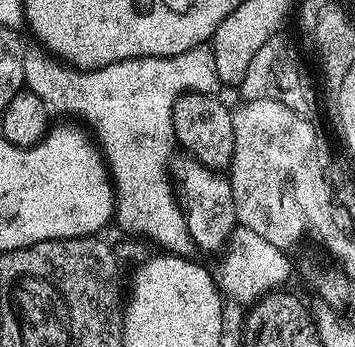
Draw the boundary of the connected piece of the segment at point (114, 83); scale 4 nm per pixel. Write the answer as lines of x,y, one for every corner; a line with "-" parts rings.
45,48
26,49
25,59
23,60
23,76
25,77
25,89
30,90
35,96
39,96
39,100
43,100
46,110
54,115
65,114
61,116
73,116
69,114
82,114
87,123
85,123
95,135
97,144
101,147
106,161
109,163
109,170
113,180
115,189
115,222
121,225
123,229
130,230
133,234
147,234
154,238
166,251
172,252
177,256
185,256
190,253
191,243
189,241
189,229
185,223
185,214
181,211
180,201
175,193
175,182
171,177
171,163
174,161
173,150
175,151
175,128
169,130
169,106
165,106
165,102
161,102
161,86
157,86
157,82
153,82
153,62
148,58
132,58
131,60
123,60
115,64
107,64
100,66
98,70
79,70
76,66
70,66
63,62
61,58
54,56

